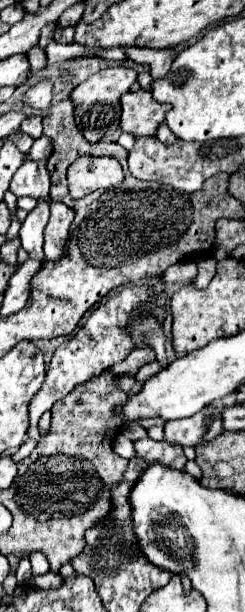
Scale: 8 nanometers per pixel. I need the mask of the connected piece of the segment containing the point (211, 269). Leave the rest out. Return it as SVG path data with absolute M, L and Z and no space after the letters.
M215 258L205 260L205 262L199 262L199 276L197 276L197 280L193 284L197 288L207 288L207 284L211 282L211 278L215 276L215 266L217 266L217 260Z

